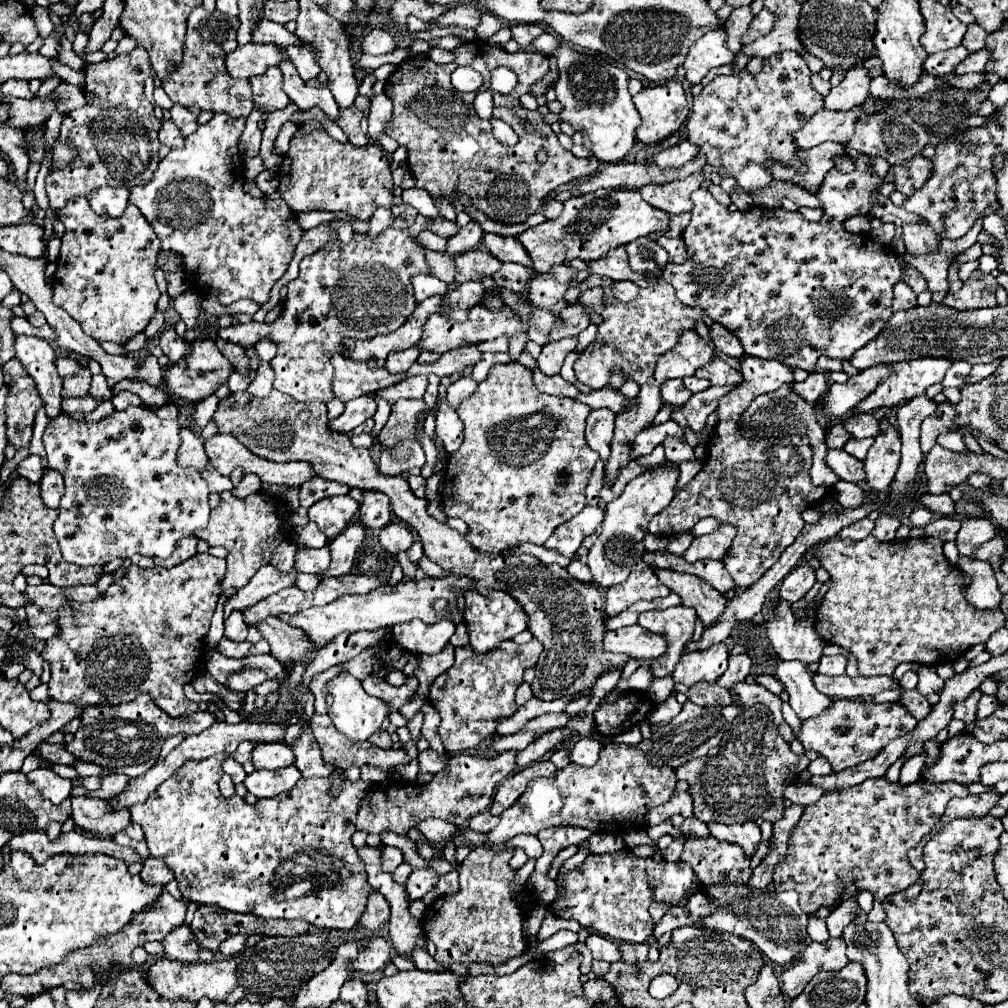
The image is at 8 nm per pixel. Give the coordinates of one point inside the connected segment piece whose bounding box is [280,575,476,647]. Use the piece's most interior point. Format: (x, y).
(386, 606)

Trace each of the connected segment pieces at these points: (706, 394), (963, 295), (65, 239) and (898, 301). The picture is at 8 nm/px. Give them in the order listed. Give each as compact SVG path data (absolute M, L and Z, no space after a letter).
M710 387L702 393L694 393L690 401L682 407L684 417L688 419L688 425L694 431L700 431L706 425L706 419L710 413L716 411L718 401L730 391L730 387Z
M974 271L964 283L962 289L956 293L948 293L944 297L944 305L966 311L966 309L980 309L980 307L994 307L996 305L996 279L990 273Z
M78 197L68 201L62 211L58 211L58 219L64 223L66 231L62 235L62 249L60 257L56 261L58 269L52 279L54 285L54 303L68 311L84 329L86 335L90 335L96 341L112 341L124 345L134 335L142 333L156 313L156 303L160 297L160 291L154 281L156 271L156 257L160 251L160 241L156 233L152 231L152 225L144 219L140 209L136 205L128 205L126 211L112 219L94 213L86 197Z
M898 283L894 287L894 303L892 303L892 309L894 311L904 311L904 309L912 309L914 305L916 305L916 293L910 289L910 285Z

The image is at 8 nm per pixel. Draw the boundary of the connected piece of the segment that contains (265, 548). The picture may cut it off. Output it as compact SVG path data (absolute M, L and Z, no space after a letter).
M224 495L224 503L212 509L208 527L196 529L196 537L206 541L208 545L222 545L228 549L228 573L222 581L222 587L244 587L252 575L262 567L270 563L272 551L282 543L284 535L290 535L292 525L288 521L288 509L286 503L280 497L262 497L262 495L250 495L246 499L236 499L234 495Z

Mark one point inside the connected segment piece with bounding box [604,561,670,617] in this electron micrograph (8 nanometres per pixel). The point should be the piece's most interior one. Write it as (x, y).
(642, 583)

